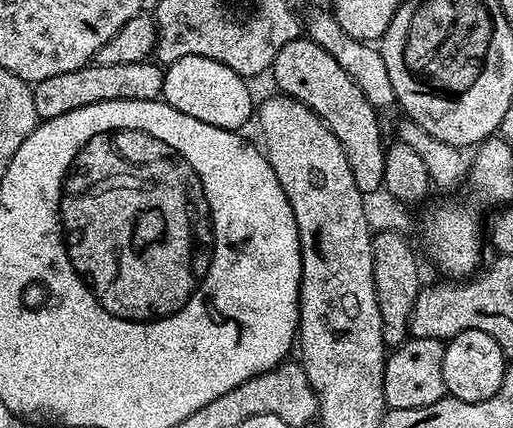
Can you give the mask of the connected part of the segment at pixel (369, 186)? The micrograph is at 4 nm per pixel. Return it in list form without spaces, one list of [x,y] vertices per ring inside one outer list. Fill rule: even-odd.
[[[299,38],[288,42],[288,46],[283,46],[280,54],[276,54],[272,69],[273,76],[275,82],[278,83],[277,91],[281,95],[291,96],[304,102],[304,106],[313,110],[332,130],[332,134],[336,134],[340,146],[344,146],[344,155],[348,158],[348,166],[352,166],[352,179],[356,182],[358,189],[364,194],[370,194],[377,188],[381,189],[384,185],[387,145],[382,144],[382,128],[378,125],[380,112],[369,104],[364,91],[360,90],[356,82],[344,72],[340,67],[340,62],[336,62],[336,58],[332,58],[332,54],[324,50],[324,46],[316,46],[316,42],[308,38]]]

